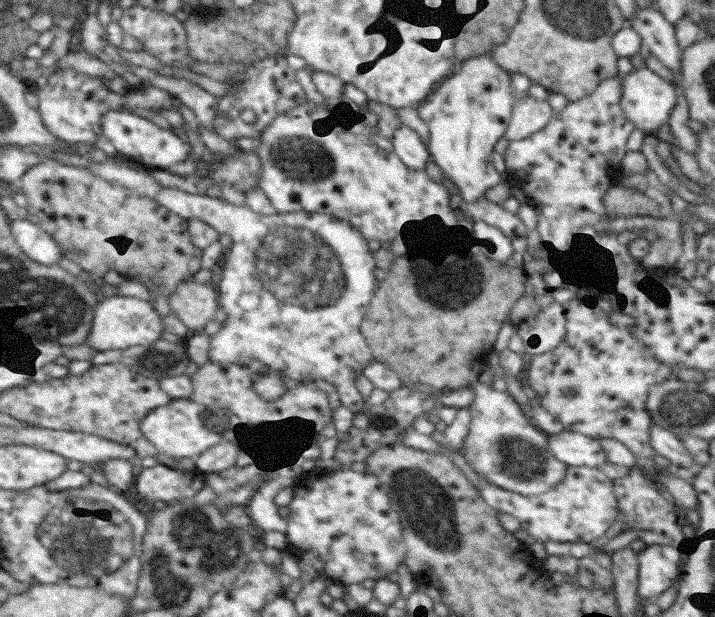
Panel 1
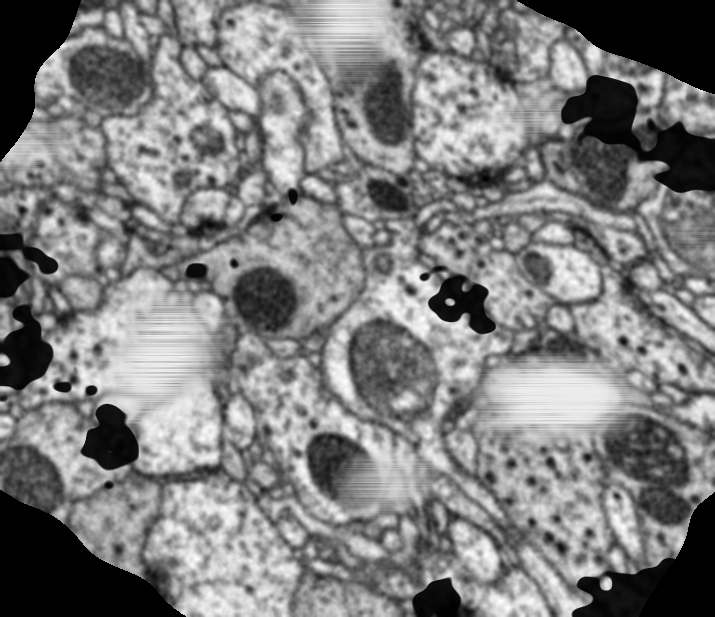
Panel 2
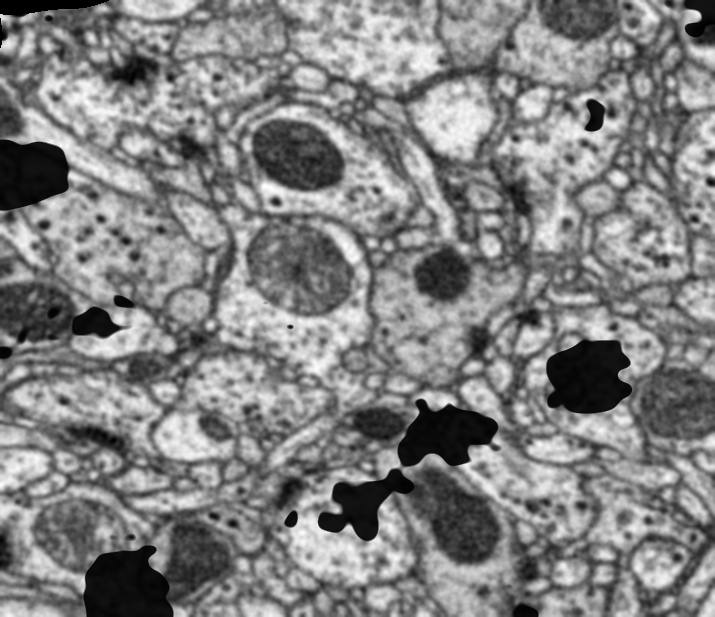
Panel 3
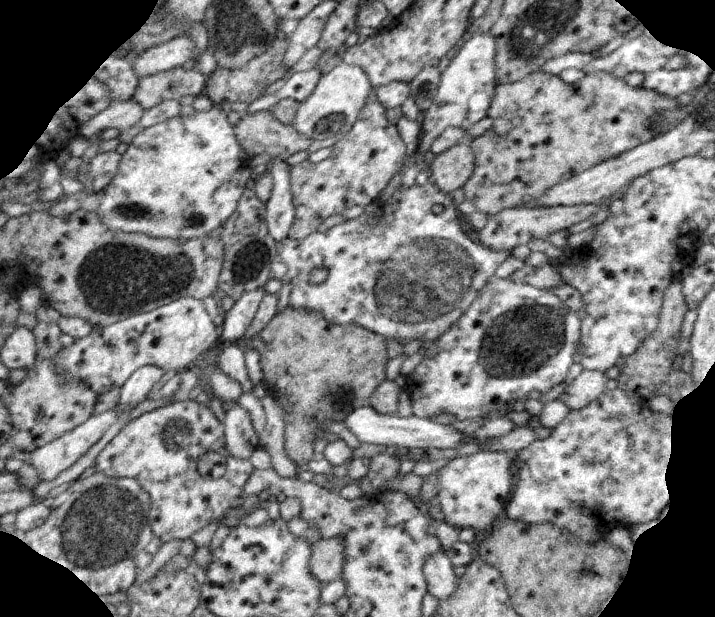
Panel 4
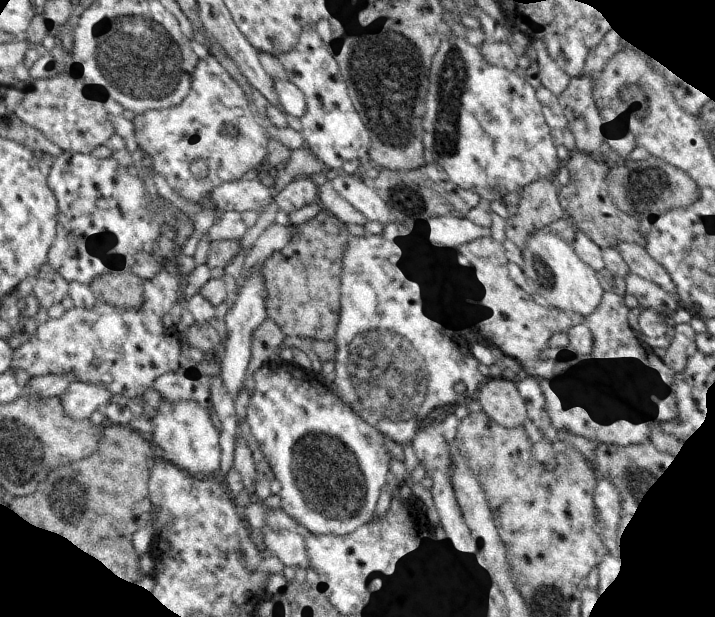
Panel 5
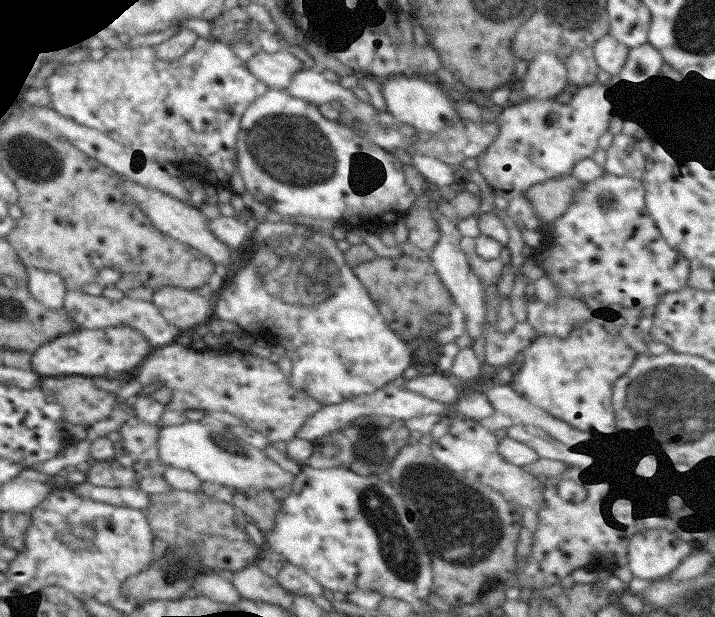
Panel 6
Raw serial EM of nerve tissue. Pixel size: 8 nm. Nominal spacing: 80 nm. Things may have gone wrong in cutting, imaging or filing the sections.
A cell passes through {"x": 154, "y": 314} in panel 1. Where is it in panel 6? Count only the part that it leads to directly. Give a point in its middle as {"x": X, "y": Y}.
{"x": 121, "y": 349}

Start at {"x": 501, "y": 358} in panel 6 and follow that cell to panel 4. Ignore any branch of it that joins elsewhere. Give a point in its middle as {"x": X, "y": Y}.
{"x": 240, "y": 439}

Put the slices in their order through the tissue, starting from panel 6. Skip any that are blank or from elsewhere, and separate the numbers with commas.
6, 5, 4, 3, 2, 1

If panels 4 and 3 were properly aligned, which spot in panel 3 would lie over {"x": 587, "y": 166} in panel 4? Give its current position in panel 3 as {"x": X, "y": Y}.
{"x": 113, "y": 194}

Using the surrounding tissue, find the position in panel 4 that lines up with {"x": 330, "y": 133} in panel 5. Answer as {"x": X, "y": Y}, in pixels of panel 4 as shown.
{"x": 182, "y": 333}

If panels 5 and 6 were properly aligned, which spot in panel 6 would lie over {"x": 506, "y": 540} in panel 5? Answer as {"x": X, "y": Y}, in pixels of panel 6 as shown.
{"x": 108, "y": 193}

